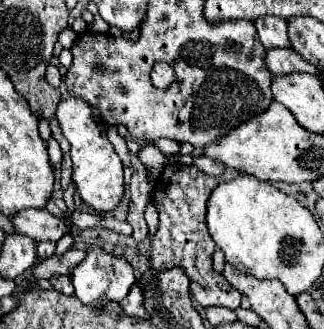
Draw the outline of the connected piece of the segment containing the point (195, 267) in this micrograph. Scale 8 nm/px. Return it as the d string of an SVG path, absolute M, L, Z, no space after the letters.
M171 164L163 170L159 180L155 182L157 196L153 190L153 204L157 206L157 212L159 212L159 226L151 240L151 248L153 248L151 264L157 270L181 266L191 278L191 292L195 300L203 308L225 306L235 310L241 304L241 292L235 290L221 274L213 272L211 254L215 252L215 244L211 242L211 236L205 226L205 210L207 210L205 204L219 180L221 178L203 174L195 166Z

